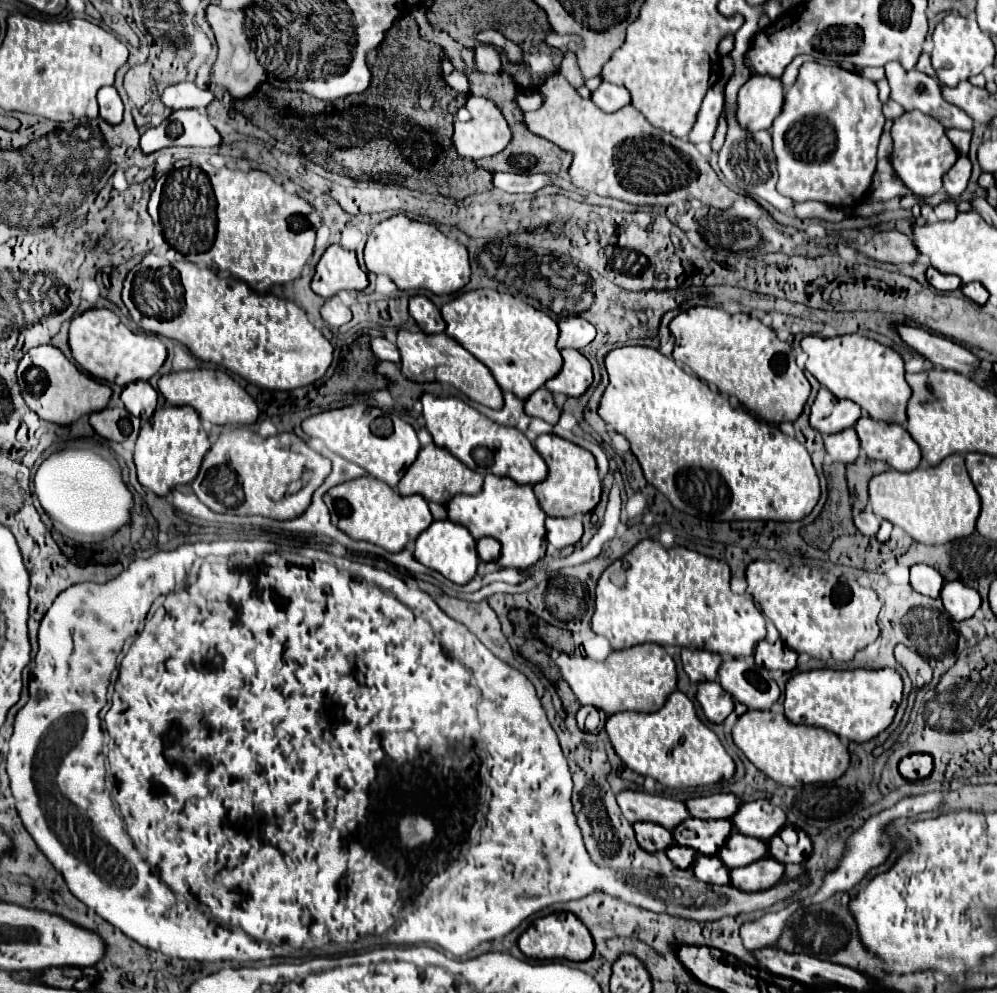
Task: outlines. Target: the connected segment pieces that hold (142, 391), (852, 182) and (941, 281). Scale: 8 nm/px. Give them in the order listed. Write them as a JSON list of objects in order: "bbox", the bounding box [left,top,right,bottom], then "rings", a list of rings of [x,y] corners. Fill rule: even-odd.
[{"bbox":[121,380,157,418],"rings":[[[139,380],[139,382],[123,388],[121,402],[133,416],[151,418],[151,414],[155,412],[155,406],[157,406],[157,392],[151,388],[149,382]]]},{"bbox":[771,62,883,208],"rings":[[[805,62],[795,84],[785,92],[783,110],[771,126],[779,170],[777,190],[795,202],[819,200],[843,208],[857,206],[875,172],[883,124],[873,80],[837,66]]]},{"bbox":[927,268,961,292],"rings":[[[929,268],[929,270],[927,270],[927,282],[929,282],[935,290],[941,290],[941,292],[957,290],[957,288],[961,286],[959,276],[953,276],[953,274],[941,274],[941,272],[937,272],[935,268]]]}]

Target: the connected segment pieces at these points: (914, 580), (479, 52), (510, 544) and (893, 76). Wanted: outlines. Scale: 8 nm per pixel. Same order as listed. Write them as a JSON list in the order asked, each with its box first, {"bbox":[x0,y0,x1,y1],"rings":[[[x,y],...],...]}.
[{"bbox":[911,564,943,598],"rings":[[[917,564],[911,568],[911,586],[919,594],[939,598],[941,588],[943,588],[943,576],[939,572],[935,572],[935,568],[931,568],[931,566]]]},{"bbox":[473,44,501,74],"rings":[[[479,44],[477,48],[473,48],[475,52],[475,72],[481,74],[491,74],[491,72],[501,72],[501,56],[493,46],[485,46]]]},{"bbox":[447,474,545,568],"rings":[[[487,474],[481,494],[453,496],[447,504],[451,522],[463,524],[475,540],[491,536],[501,542],[499,564],[503,568],[529,568],[545,556],[545,512],[531,486],[515,484],[511,478]]]},{"bbox":[885,62,973,132],"rings":[[[889,62],[885,64],[885,78],[889,80],[889,86],[891,86],[891,98],[895,102],[899,102],[905,110],[919,110],[923,114],[929,114],[933,116],[935,120],[939,120],[945,128],[957,128],[957,130],[967,130],[967,132],[973,132],[973,120],[963,112],[959,110],[957,106],[953,104],[947,104],[939,92],[939,82],[919,70],[903,70],[901,64],[895,64],[895,62]]]}]

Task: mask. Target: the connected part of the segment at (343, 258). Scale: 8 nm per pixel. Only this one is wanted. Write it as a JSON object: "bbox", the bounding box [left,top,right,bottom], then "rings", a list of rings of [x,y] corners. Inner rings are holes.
{"bbox":[311,244,369,298],"rings":[[[331,244],[325,250],[325,254],[321,256],[321,260],[317,262],[317,272],[313,276],[311,288],[315,294],[319,294],[323,298],[331,298],[339,290],[365,290],[367,284],[369,284],[367,274],[359,268],[357,254],[353,250],[345,250],[341,244]]]}

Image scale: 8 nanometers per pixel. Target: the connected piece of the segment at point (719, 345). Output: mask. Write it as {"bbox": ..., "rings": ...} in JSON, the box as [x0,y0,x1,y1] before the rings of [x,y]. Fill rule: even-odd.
{"bbox":[669,306,811,424],"rings":[[[707,306],[681,312],[669,328],[675,338],[673,360],[687,364],[699,378],[715,384],[723,394],[735,396],[759,418],[781,424],[785,420],[797,420],[803,412],[811,384],[795,364],[793,348],[779,340],[775,330],[747,314],[727,314]]]}

